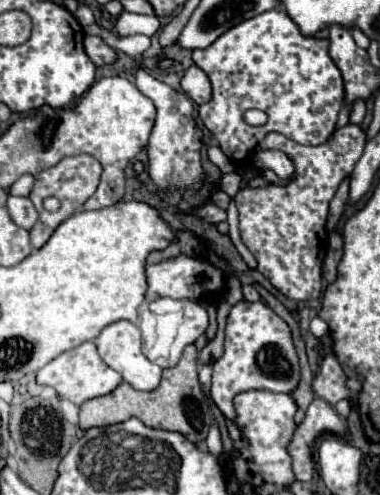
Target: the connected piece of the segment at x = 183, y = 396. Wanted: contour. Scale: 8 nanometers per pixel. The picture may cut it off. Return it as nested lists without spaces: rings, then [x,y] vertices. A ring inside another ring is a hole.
[[[186,346],[180,362],[174,368],[166,368],[162,374],[162,384],[152,390],[152,392],[140,392],[132,388],[130,384],[122,382],[114,392],[88,400],[80,408],[80,428],[90,430],[94,426],[110,426],[124,422],[128,418],[136,416],[150,428],[162,428],[162,430],[172,430],[184,434],[190,442],[198,444],[206,440],[208,428],[212,422],[210,408],[204,400],[204,394],[198,384],[198,350],[196,346]]]

